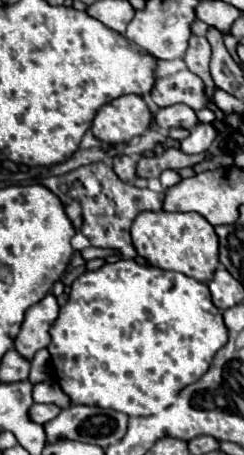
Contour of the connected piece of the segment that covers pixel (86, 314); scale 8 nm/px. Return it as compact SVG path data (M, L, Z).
M117 261L111 265L103 265L97 271L87 271L81 277L77 277L71 285L71 293L69 293L69 301L61 307L59 317L53 321L51 329L51 345L47 347L51 353L51 371L53 371L53 379L57 381L57 385L61 387L61 391L69 397L71 405L95 405L95 407L109 407L115 411L125 413L127 417L137 417L137 415L155 415L163 409L167 409L171 403L175 403L175 399L179 397L179 391L183 391L183 387L195 383L195 379L201 379L207 373L207 367L211 365L215 353L227 343L227 327L223 323L221 311L213 305L211 301L211 293L207 289L205 283L195 281L183 273L175 273L175 271L163 271L157 267L147 267L135 261Z

